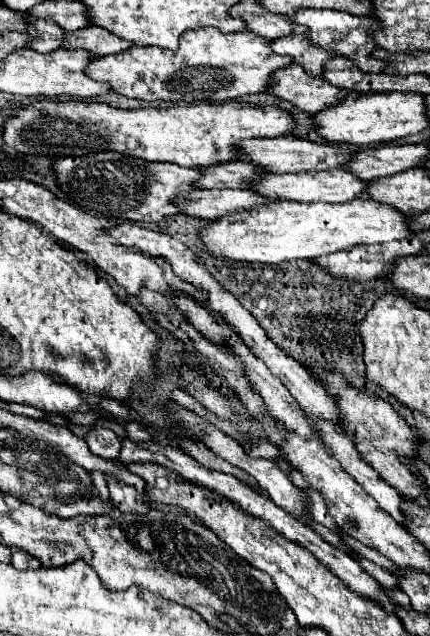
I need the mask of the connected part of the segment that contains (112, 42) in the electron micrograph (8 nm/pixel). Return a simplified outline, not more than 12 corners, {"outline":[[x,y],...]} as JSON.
{"outline":[[94,25],[64,33],[62,47],[92,57],[132,47]]}

